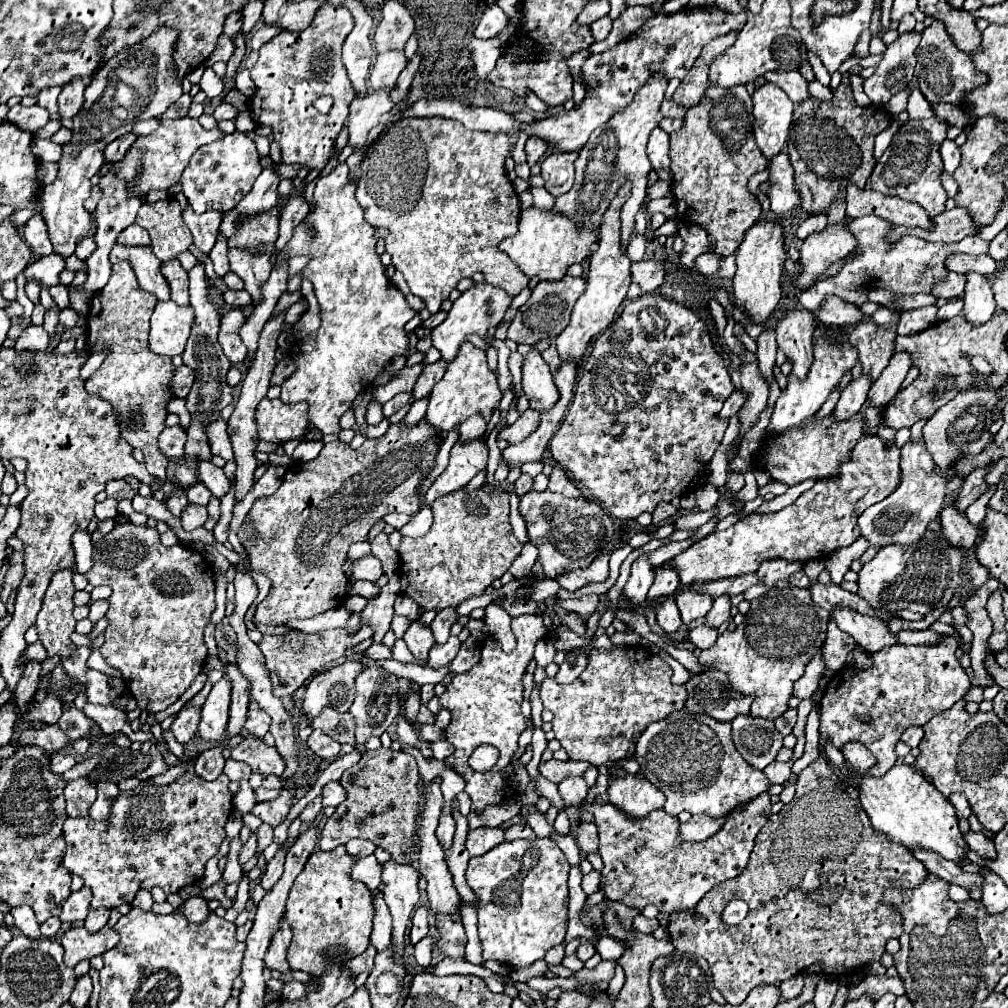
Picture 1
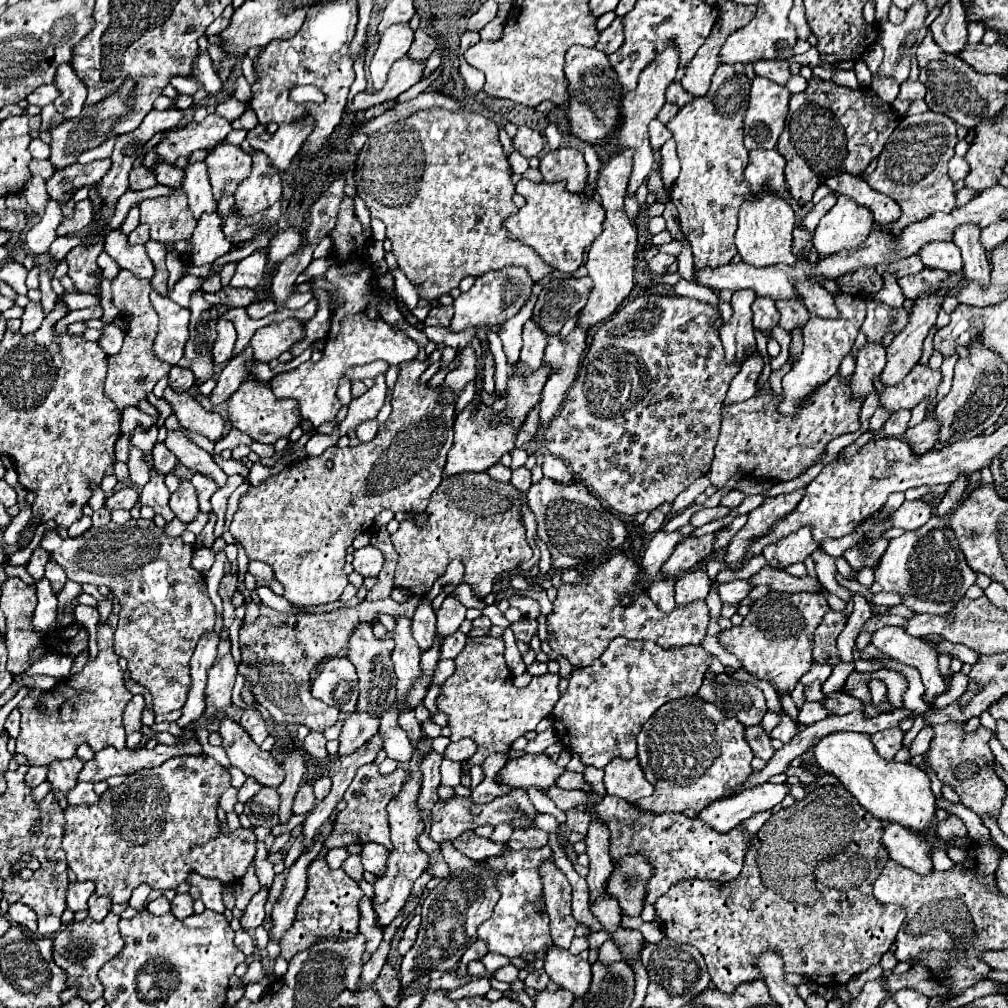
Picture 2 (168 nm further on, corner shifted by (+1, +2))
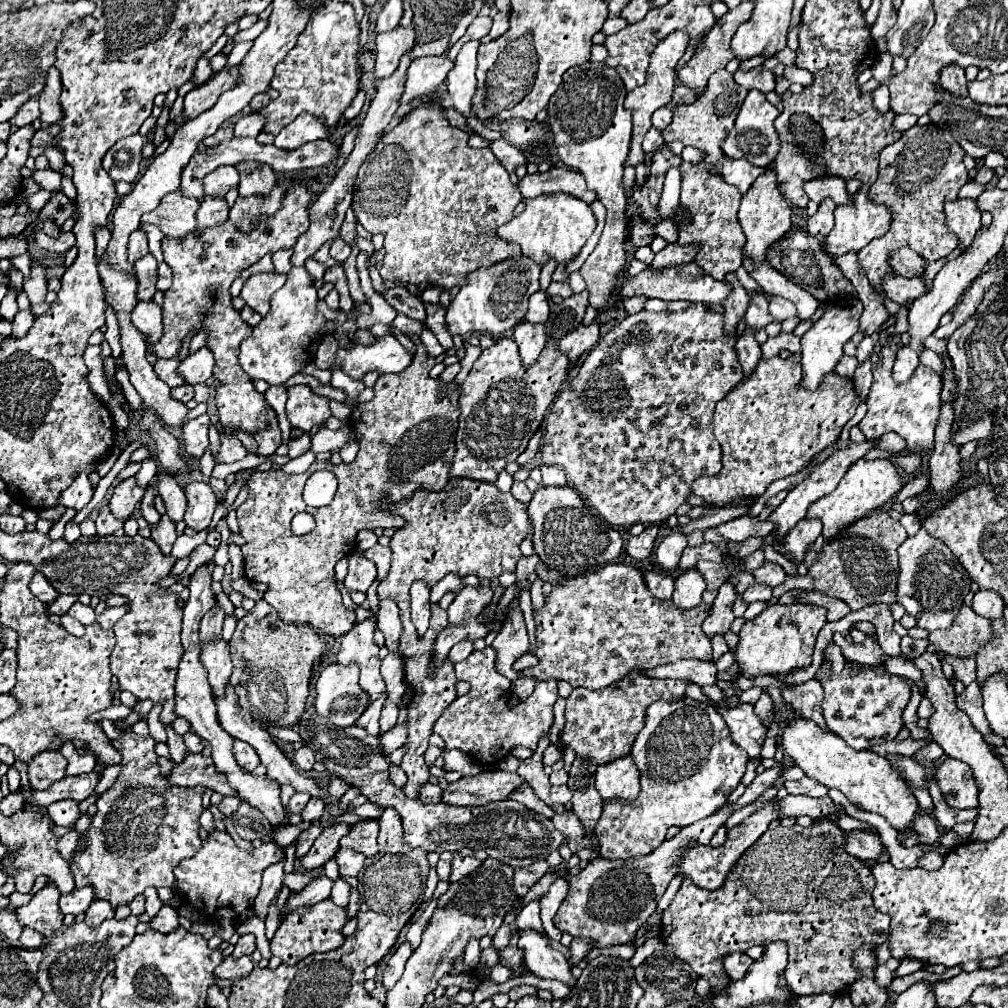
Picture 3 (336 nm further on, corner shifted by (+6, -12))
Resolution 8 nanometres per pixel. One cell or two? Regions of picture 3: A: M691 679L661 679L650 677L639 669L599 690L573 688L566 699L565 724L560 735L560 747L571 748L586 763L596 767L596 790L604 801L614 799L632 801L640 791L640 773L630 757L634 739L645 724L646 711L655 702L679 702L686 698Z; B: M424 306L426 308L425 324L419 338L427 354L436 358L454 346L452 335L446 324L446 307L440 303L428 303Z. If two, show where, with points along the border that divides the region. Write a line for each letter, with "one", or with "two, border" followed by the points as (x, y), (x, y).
A: two, border (629, 756), (625, 755), (596, 767)
B: two, border (424, 326), (435, 338), (446, 350)

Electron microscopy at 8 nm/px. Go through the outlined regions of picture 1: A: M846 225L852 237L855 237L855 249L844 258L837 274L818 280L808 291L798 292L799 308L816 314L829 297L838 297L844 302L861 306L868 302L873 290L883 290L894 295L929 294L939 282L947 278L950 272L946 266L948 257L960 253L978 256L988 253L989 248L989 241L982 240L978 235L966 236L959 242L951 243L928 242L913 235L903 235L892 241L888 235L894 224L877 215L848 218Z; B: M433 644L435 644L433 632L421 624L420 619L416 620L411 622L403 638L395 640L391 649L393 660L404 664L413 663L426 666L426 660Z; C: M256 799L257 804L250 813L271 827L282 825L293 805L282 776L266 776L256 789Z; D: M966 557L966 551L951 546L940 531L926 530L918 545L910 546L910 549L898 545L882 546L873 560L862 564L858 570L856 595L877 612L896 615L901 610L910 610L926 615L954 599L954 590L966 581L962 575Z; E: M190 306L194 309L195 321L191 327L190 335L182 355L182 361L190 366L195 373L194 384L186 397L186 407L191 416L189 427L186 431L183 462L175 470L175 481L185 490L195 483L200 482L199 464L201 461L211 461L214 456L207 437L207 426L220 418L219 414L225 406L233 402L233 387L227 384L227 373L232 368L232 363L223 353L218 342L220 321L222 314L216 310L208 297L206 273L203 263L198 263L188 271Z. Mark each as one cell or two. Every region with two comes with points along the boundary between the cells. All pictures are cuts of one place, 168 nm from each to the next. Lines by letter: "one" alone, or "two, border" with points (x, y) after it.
A: one
B: two, border (403, 638), (408, 650), (417, 659), (425, 660)
C: two, border (285, 789), (273, 800), (257, 803)
D: one
E: one

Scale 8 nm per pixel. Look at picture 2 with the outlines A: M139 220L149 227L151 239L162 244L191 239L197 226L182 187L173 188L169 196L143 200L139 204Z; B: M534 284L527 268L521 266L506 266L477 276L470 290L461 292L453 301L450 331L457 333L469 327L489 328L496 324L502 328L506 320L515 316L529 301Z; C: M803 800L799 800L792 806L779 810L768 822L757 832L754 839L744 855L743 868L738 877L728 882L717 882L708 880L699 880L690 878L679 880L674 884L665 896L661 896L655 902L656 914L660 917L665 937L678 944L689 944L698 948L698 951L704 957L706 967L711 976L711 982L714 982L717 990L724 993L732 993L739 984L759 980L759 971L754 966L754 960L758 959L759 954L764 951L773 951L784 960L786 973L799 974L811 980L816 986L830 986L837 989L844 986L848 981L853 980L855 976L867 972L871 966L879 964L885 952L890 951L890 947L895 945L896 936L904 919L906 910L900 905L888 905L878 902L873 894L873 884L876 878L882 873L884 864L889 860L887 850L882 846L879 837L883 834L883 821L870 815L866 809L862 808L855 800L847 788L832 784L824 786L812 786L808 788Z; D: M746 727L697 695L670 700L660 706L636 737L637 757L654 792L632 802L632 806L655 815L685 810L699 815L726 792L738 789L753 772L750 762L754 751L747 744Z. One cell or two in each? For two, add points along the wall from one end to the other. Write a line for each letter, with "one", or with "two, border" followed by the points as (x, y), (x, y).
A: one
B: one
C: one
D: one

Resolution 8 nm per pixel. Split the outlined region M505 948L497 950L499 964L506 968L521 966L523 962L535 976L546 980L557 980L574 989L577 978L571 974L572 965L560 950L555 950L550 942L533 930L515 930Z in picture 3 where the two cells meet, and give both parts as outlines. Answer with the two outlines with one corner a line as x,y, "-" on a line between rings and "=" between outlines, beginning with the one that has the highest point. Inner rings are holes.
533,930
520,931
519,948
524,953
524,963
535,976
546,980
557,980
574,989
577,978
571,974
572,965
560,950
555,950
550,942
=
519,930
511,932
511,940
505,948
497,950
499,954
499,964
506,966
506,968
513,968
513,966
521,966
524,962
524,953
522,949
519,948
518,938
520,937

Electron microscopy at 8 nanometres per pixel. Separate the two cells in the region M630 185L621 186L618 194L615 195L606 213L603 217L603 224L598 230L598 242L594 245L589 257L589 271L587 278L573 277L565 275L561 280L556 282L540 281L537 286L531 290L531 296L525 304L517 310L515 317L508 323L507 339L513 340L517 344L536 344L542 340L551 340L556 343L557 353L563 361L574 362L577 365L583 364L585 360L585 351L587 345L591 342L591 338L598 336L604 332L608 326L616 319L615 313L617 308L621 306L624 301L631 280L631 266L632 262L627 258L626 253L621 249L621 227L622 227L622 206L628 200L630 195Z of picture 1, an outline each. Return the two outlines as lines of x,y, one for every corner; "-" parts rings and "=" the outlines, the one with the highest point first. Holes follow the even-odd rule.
630,185
621,186
603,217
603,224
598,230
598,242
589,255
586,289
583,291
583,295
578,298
577,303
574,304
568,325
564,327
563,331
560,331
555,341
557,353
563,361
574,362
577,365
583,364
584,354
591,338
598,336
608,326
611,326
611,323
616,319
617,308
621,306
632,283
630,271
632,262
621,249
620,234
622,206
628,200
630,192
=
565,275
556,282
540,281
531,290
531,296
525,304
517,310
515,317
508,323
507,339
517,344
536,344
542,340
556,341
560,331
568,325
571,312
578,298
586,289
586,279

